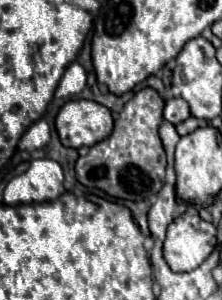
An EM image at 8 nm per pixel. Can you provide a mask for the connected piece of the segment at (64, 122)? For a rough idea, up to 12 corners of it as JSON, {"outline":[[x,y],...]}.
{"outline":[[86,99],[64,103],[56,131],[66,147],[92,147],[112,113]]}

